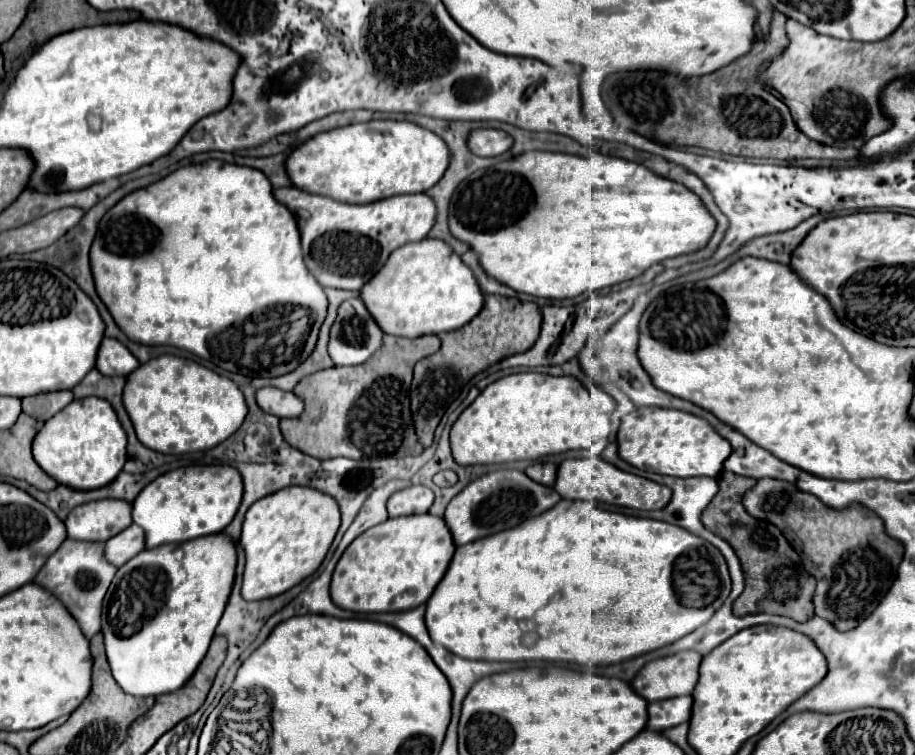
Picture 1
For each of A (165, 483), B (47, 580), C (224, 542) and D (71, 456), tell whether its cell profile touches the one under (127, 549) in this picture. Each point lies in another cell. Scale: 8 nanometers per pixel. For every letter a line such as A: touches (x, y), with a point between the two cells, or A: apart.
A: touches (143, 531)
B: touches (106, 559)
C: touches (131, 558)
D: apart

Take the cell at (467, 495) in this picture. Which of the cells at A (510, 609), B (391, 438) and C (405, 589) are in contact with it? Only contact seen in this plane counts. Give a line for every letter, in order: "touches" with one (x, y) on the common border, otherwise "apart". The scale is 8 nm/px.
A: touches (510, 528)
B: apart
C: touches (449, 531)

